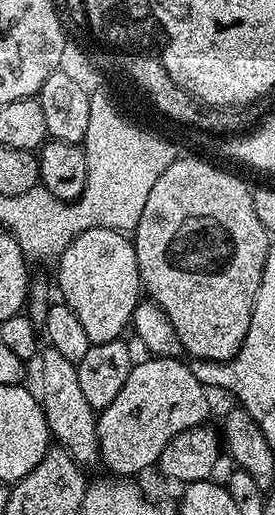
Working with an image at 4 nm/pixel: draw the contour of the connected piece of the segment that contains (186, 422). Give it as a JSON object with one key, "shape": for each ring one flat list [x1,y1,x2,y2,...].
{"shape":[[151,356,147,360,132,365,129,380,125,380,121,392,117,392,113,404,97,414,99,456,102,465,107,465,115,476,135,476,131,474,139,474,150,466,152,469,173,436,194,430,208,421,208,391,194,369,178,362,175,356]]}

